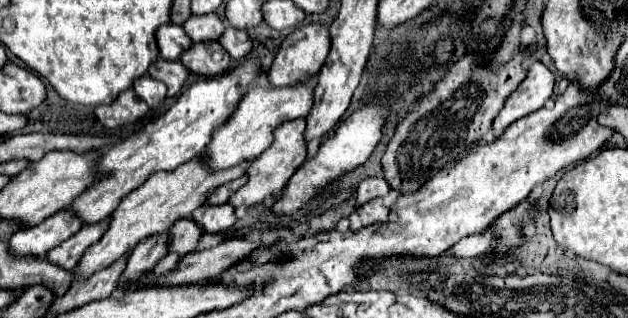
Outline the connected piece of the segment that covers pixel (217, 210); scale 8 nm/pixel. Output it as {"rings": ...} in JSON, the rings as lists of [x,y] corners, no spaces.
{"rings":[[[201,205],[199,209],[195,209],[195,213],[191,213],[191,219],[201,225],[203,233],[217,233],[217,231],[225,231],[229,227],[235,225],[237,217],[235,211],[229,205],[219,205],[219,207],[209,207],[209,205]]]}

